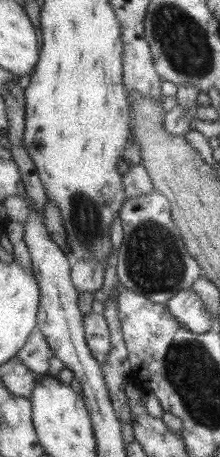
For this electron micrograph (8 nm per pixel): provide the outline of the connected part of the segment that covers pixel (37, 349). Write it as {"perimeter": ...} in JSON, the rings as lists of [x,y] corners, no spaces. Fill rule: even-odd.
{"perimeter":[[[34,330],[25,344],[16,352],[16,356],[35,375],[45,376],[49,370],[48,360],[52,356],[49,347],[45,345],[43,335]]]}

